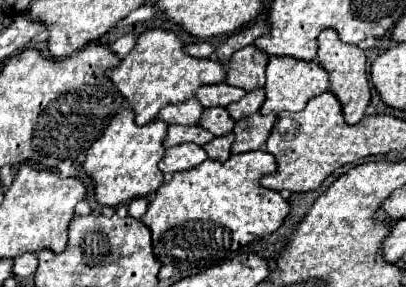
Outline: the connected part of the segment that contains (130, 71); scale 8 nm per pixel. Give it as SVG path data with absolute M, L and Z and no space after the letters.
M153 28L137 38L135 48L121 60L119 66L111 68L107 76L131 104L135 112L135 124L143 126L151 122L161 108L193 98L199 86L225 82L225 66L219 60L211 58L191 58L189 54L185 54L183 42L177 34Z

